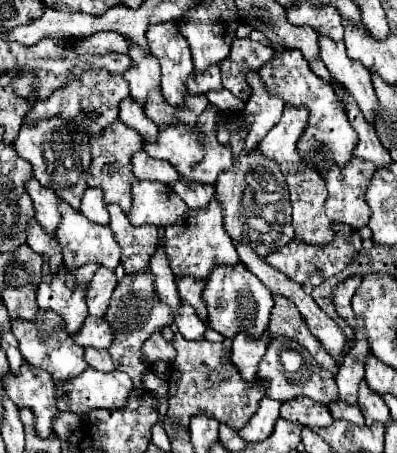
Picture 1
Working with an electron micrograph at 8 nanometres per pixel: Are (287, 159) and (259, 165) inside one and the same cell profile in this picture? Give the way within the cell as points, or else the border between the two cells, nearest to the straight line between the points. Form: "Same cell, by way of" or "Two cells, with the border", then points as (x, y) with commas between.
Two cells, with the border (258, 148), (258, 151), (264, 157), (278, 163), (282, 173), (285, 175), (293, 209), (292, 225), (295, 231), (295, 238)

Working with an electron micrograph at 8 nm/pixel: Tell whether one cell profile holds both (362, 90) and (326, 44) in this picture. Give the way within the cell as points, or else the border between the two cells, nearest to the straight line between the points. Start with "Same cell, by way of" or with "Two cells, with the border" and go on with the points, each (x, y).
Same cell, by way of (346, 68)

